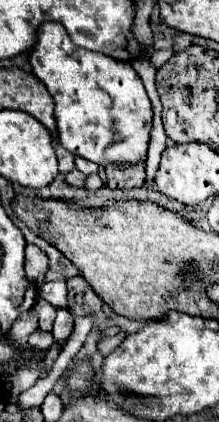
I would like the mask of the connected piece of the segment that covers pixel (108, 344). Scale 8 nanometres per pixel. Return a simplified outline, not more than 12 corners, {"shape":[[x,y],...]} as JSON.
{"shape":[[125,332],[111,338],[101,338],[97,350],[107,356],[119,346]]}

